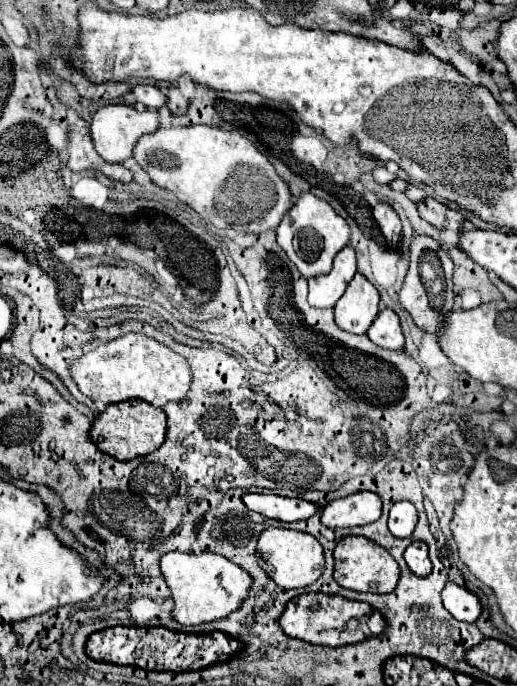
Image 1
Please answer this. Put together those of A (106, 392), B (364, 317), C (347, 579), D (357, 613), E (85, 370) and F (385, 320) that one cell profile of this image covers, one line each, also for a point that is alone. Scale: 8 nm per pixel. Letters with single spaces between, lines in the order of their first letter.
A E
B
C
D
F

